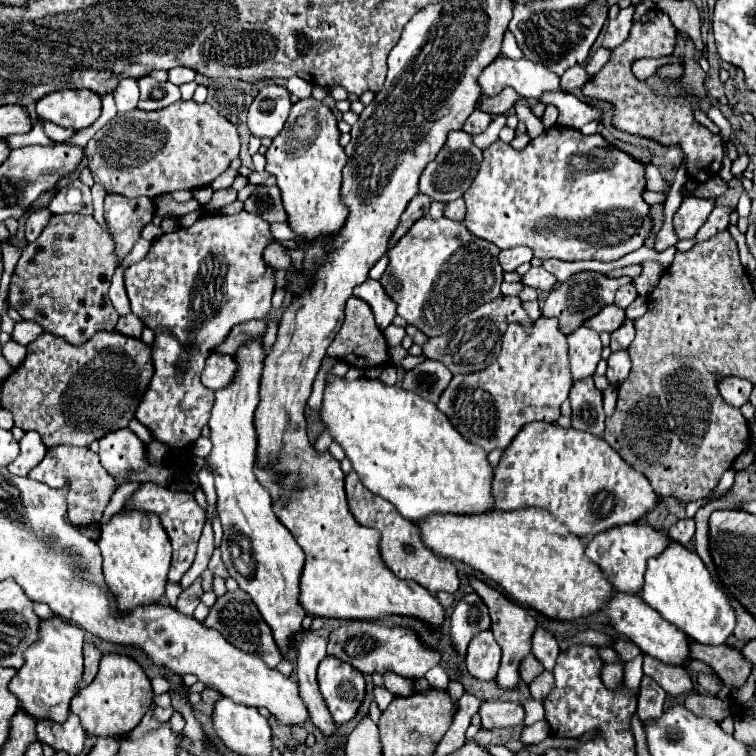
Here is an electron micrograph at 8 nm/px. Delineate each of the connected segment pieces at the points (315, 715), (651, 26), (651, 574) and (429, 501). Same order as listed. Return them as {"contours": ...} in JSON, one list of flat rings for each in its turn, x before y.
{"contours":[[[301,630,295,634,291,648,297,652,297,678,299,678,299,694,309,710,313,724,323,732,331,734,337,726,331,720,327,704,319,692,317,684,317,666,327,656,327,638]],[[657,8,649,10,647,14,641,16,639,22,633,24,629,38,613,50,611,60,601,68,601,72,595,74,583,86,583,94,589,98,611,102,615,106,613,126,633,132,633,134,647,136,647,138,655,138,661,144,679,144,687,158,689,178,701,184,701,182,707,182,709,178,717,176,717,172,721,168,721,158,723,158,721,136,709,132,705,126,701,126,693,118,689,102,657,96,647,86,645,80,637,80,631,72,631,64,637,58,661,58,661,56,671,54,675,48,675,36,677,36,677,32,675,32,669,16]],[[669,540,667,548,659,556,649,558,641,596,667,622,681,628,701,644,725,644,735,628,735,612,727,596,713,582,703,560,697,556,697,552,685,548,675,540]],[[333,376,327,380,319,416,331,438,345,450,365,488,389,500,403,518,415,522,427,514,477,514,495,508,491,496,493,468,487,462,487,452,463,440,449,418,435,404,419,398,415,392,387,386,379,378,347,380]]]}

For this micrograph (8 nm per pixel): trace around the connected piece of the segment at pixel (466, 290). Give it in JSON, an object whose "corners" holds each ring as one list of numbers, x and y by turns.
{"corners":[[431,216,419,218,409,232,391,248,391,280,381,280,387,294,397,304,397,314,407,320,407,324,419,328,429,338,449,332,463,314,479,308,479,304,491,302,501,296,503,268,497,260,499,248,487,240,471,234,463,222,447,220,447,216,433,220]]}

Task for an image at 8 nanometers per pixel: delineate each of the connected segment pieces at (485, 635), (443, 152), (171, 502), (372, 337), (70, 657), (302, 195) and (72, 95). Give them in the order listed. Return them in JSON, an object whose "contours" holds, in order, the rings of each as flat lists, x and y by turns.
{"contours":[[[483,630,475,634,467,648,467,670,477,680,495,680,499,662,501,662,501,648,493,638,491,630]],[[453,130,453,132,449,132,447,142,439,150,437,158,425,166,421,180,419,180,419,190,421,190,421,194,429,196,431,200,439,200,439,202,457,200,471,186,473,178,479,172,479,166,481,166,481,150,473,144,473,136,463,130]],[[143,484,143,488,139,488,135,492,135,496,131,500,127,500,125,508,139,508,143,512,153,512,161,518,163,528,167,530,171,544,173,544,173,560,171,560,171,570,169,570,169,580,171,582,179,582,181,576,191,568,195,552,197,552,197,542,205,524,205,510,197,504,197,500,191,494,177,494,177,492,169,492,167,488,161,488,157,484]],[[351,296,351,300,347,300,343,326,337,332,337,336,331,342,331,348,327,352,329,352,329,356,335,356,339,360,345,360,347,364,357,366,357,368,363,368,363,370,387,362,387,342,385,342,383,332,377,328,373,310,367,306,367,302,363,302,357,296]],[[59,616,41,620,39,640,25,650,25,664,9,682,21,708,33,718,51,718,61,724,67,718,69,702,75,696,75,684,83,674,83,630]],[[303,98,293,104,283,132,273,138,265,154,265,170,277,178,283,206,289,216,287,222,307,240,315,240,315,236,323,232,337,232,347,218,347,208,343,208,339,196,341,168,345,166,345,152,339,144,339,136,341,132,333,110,315,98]],[[63,90,37,102,37,116,63,128,81,130,101,114,101,98,91,90]]]}

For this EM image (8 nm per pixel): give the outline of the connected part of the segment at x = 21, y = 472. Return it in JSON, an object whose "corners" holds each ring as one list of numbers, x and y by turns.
{"corners":[[25,432,19,446,21,446,21,452,9,464,9,472,17,474,17,476,27,476,27,472,43,460,43,456,47,452,47,446,41,444,41,438,37,436,37,432]]}

